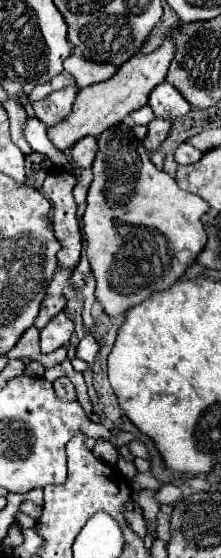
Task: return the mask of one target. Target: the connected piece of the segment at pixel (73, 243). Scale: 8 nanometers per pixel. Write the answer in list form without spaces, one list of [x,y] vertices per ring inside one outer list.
[[[66,171],[48,173],[42,183],[42,195],[48,197],[54,207],[54,233],[62,243],[62,251],[58,253],[58,269],[76,271],[80,261],[80,241],[82,241],[82,221],[78,215],[78,205],[74,201],[72,189],[76,185],[76,177]]]

